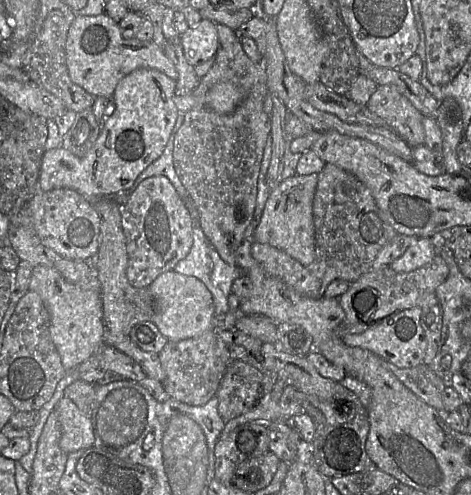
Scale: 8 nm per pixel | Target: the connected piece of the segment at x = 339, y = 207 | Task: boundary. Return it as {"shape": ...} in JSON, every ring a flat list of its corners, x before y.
{"shape":[[326,163,318,173,313,220,315,260,307,267,268,244,255,241,252,245,252,256,267,275,281,280,299,295,310,299,322,298,334,280,344,280,350,284,358,280,371,269,380,250,397,235,369,189,355,176,332,163]]}

